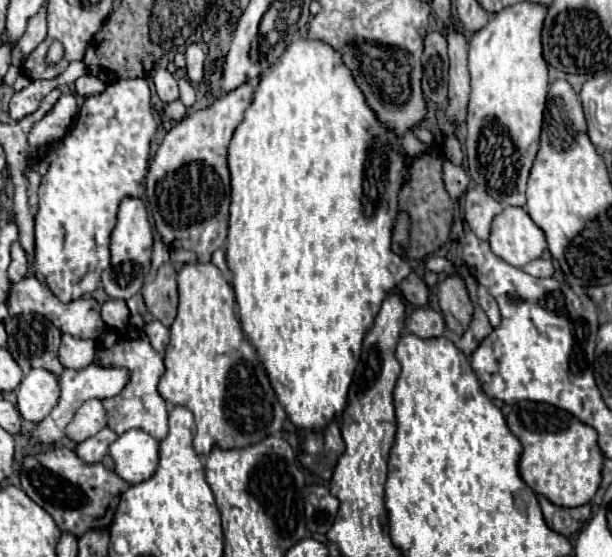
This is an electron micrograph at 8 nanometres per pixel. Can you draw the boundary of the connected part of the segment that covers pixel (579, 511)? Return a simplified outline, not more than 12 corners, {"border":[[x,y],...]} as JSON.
{"border":[[538,495],[546,525],[570,537],[590,519],[590,505],[566,509]]}

